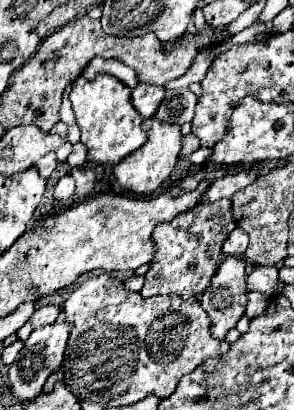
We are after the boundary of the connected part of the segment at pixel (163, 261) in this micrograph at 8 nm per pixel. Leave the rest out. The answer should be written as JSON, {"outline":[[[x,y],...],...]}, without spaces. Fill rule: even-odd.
{"outline":[[[229,199],[195,205],[193,209],[187,209],[187,213],[179,213],[173,221],[157,225],[151,235],[155,257],[149,261],[145,285],[139,293],[143,297],[179,295],[185,299],[201,295],[211,285],[217,263],[221,261],[221,245],[235,227]]]}

